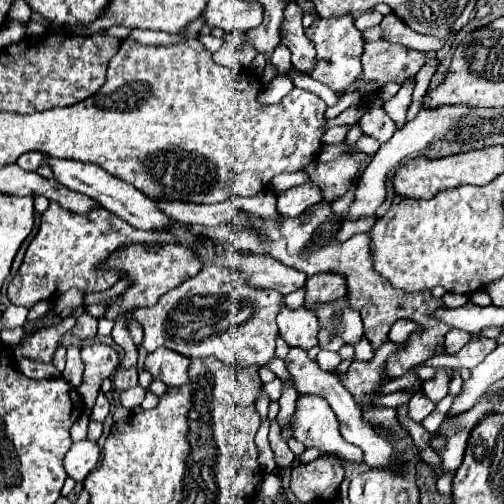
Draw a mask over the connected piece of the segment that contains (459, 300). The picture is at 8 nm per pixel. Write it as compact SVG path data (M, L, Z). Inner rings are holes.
M445 293L443 296L443 302L446 307L456 308L466 304L469 301L469 297L466 294L457 293Z

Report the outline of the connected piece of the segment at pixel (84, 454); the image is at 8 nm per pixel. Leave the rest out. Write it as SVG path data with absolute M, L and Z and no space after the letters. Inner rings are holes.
M82 439L72 443L70 451L64 457L64 469L68 477L76 479L76 483L84 481L86 475L98 465L100 461L100 447L96 441Z

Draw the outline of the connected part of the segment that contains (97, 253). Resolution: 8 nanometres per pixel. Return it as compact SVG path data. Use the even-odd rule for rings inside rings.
M58 203L42 213L40 231L32 239L18 275L8 285L8 299L14 305L32 307L38 301L54 301L68 289L80 289L84 295L94 291L110 289L116 283L116 275L100 275L96 263L120 247L120 243L172 243L168 235L156 235L154 231L140 231L128 225L118 215L110 215L106 209L90 211L90 215L80 215L62 209Z

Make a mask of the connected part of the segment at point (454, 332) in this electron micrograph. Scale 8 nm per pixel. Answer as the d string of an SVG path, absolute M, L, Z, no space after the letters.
M451 329L445 336L445 350L449 354L459 351L468 341L471 335L459 329Z

